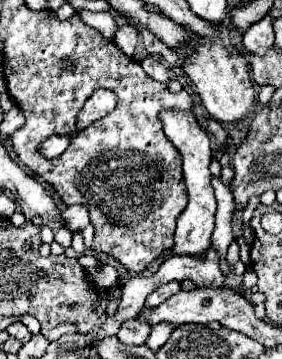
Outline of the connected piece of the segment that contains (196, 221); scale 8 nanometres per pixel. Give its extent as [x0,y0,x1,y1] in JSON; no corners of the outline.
[160,111,216,255]

